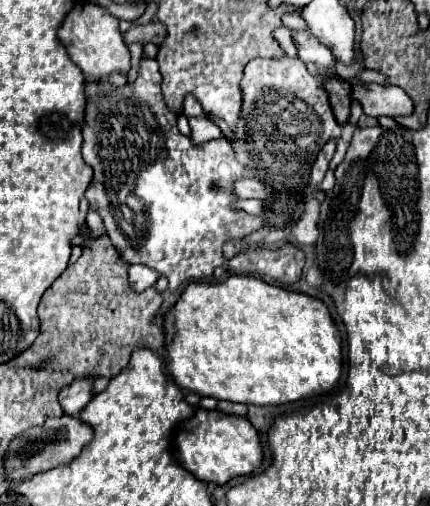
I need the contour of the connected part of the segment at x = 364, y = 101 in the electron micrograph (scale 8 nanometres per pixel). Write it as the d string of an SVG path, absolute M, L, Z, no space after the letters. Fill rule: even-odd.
M358 84L352 88L352 96L360 100L366 116L410 116L414 112L412 98L398 86Z

